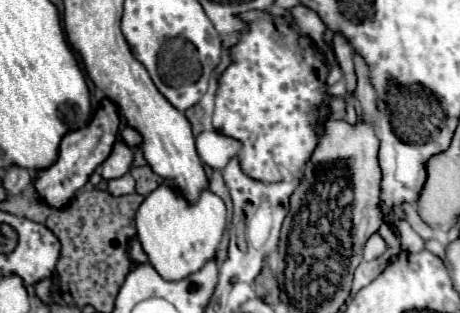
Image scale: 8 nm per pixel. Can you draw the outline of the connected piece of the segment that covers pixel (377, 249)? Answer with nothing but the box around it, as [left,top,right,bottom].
[364,233,388,261]

